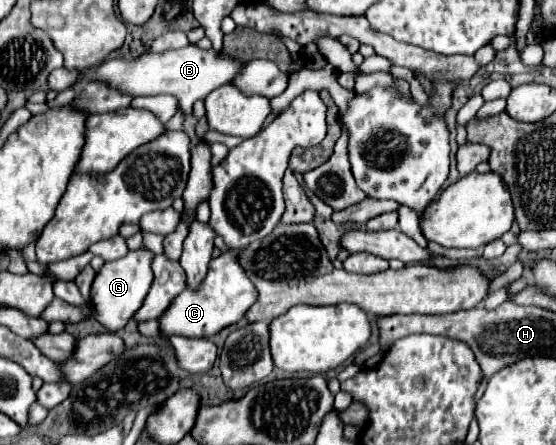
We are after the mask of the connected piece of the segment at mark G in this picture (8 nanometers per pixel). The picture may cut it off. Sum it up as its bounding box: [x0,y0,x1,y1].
[91,250,153,332]

